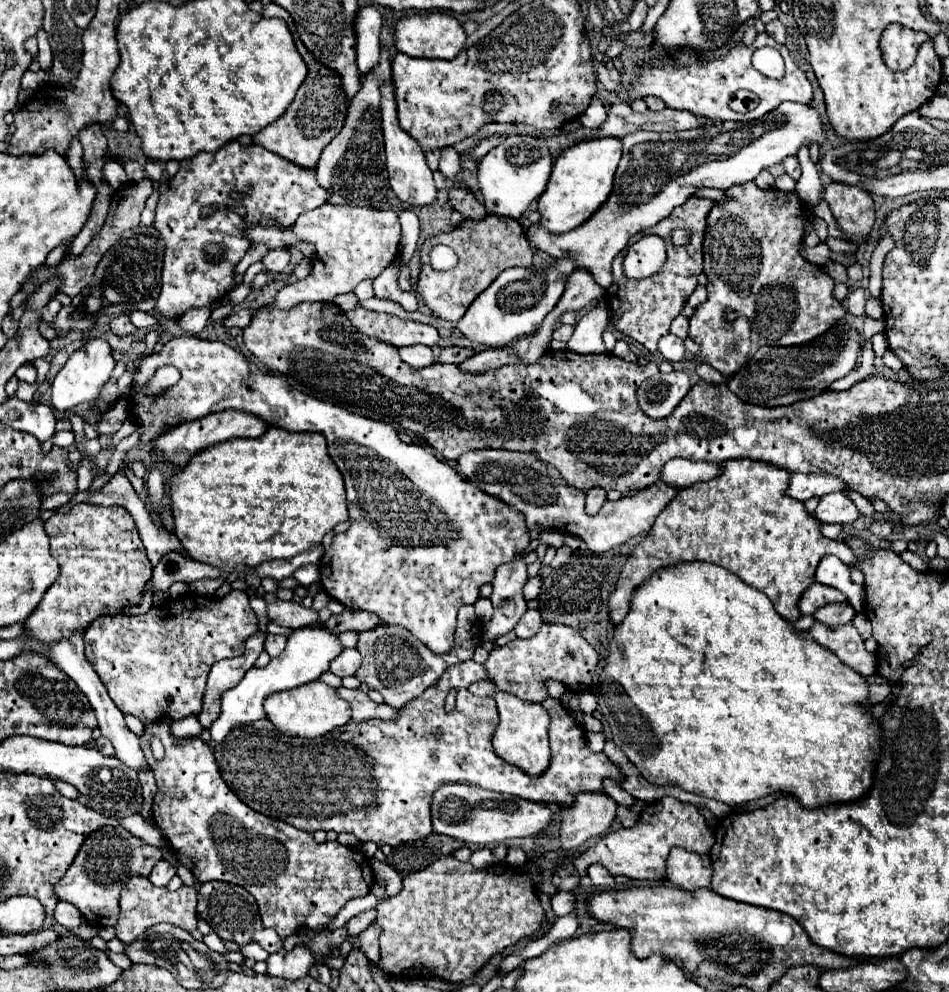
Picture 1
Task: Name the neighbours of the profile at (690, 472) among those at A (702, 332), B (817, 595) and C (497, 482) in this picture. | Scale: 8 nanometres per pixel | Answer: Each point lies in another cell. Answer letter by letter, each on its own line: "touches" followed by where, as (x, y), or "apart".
A: apart
B: apart
C: touches (668, 485)

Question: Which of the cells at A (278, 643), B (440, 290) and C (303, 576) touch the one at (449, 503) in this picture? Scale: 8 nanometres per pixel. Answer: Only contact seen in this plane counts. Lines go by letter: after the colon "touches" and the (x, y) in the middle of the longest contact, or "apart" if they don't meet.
A: apart
B: apart
C: touches (319, 572)

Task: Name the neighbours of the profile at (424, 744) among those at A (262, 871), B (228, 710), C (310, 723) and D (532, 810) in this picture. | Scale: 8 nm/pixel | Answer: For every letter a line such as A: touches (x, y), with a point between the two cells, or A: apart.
A: touches (247, 804)
B: touches (238, 728)
C: touches (300, 736)
D: touches (481, 788)

